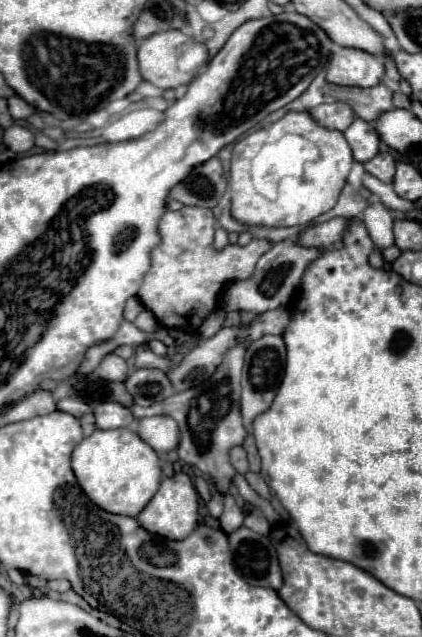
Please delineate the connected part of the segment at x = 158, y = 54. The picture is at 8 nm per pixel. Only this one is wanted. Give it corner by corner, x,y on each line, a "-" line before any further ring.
169,29
161,33
153,33
147,39
143,39
137,47
137,59
139,59
139,71
141,77
149,83
153,83
159,89
175,89
179,85
185,85
191,81
191,77
197,73
199,67
203,67
209,59
207,47
193,37
189,37
185,31

